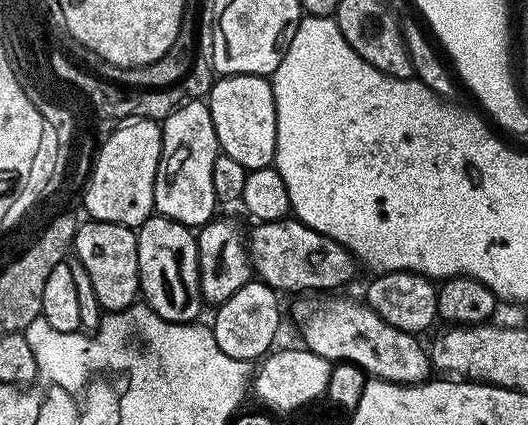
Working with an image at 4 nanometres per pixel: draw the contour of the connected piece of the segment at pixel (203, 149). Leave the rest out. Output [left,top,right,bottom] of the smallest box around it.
[153,100,219,227]

